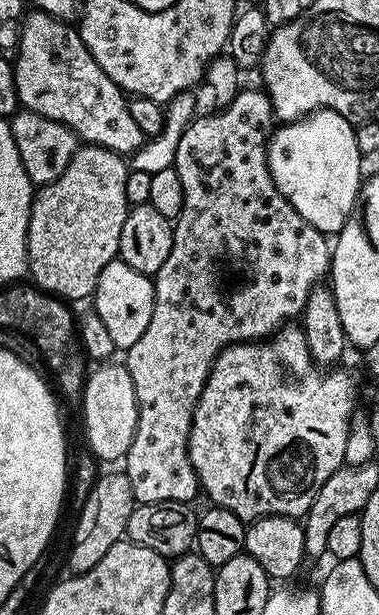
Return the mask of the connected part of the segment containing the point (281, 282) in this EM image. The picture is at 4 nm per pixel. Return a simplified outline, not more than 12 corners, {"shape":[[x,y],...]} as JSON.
{"shape":[[268,92],[179,140],[183,210],[123,357],[137,504],[199,496],[218,354],[296,321],[331,244],[269,169]]}

